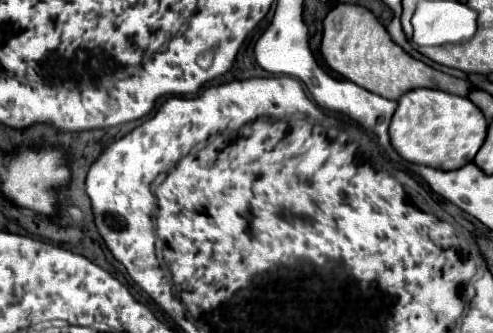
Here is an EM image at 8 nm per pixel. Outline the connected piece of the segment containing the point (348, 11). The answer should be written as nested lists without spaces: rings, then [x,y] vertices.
[[[337,4],[325,16],[321,56],[325,64],[339,72],[343,78],[391,100],[399,100],[399,96],[415,88],[437,88],[457,96],[469,96],[473,90],[469,80],[453,78],[403,52],[403,48],[399,48],[387,30],[379,24],[379,20],[367,8],[357,4]]]

